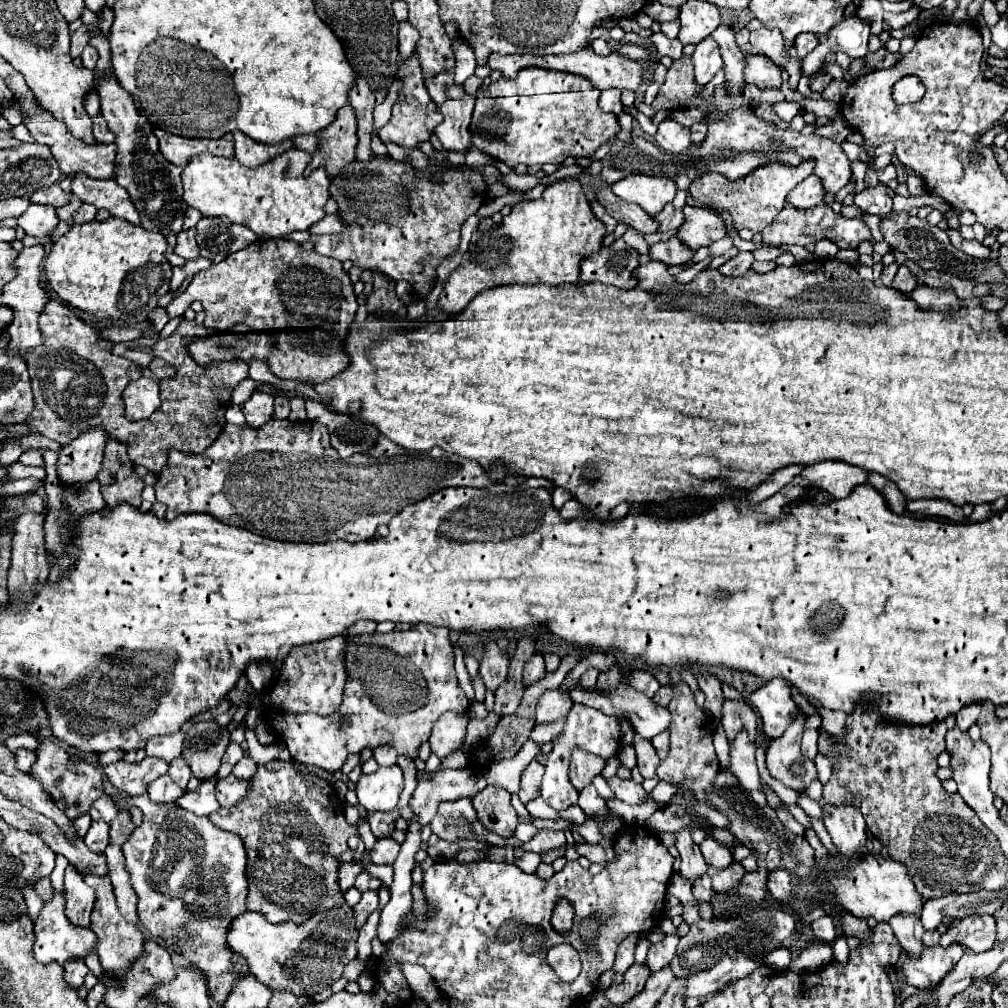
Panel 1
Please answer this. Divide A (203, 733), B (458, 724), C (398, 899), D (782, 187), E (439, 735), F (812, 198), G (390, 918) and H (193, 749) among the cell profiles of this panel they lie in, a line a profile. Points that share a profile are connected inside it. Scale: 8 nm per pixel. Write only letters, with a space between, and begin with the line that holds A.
A H
B E
C G
D
F

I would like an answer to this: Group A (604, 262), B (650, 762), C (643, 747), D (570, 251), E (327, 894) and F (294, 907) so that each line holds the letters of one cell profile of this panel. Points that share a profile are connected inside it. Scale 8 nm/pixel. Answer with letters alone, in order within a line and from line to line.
A
B C
D
E F

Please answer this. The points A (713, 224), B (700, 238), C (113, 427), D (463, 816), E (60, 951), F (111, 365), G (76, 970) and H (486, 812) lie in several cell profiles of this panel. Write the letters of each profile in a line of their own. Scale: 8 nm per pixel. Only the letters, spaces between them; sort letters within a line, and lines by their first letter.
A B
C F
D
E
G
H

